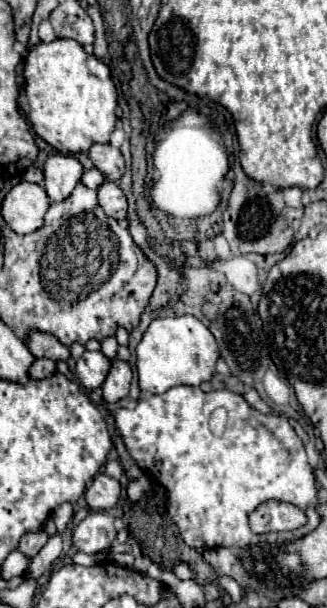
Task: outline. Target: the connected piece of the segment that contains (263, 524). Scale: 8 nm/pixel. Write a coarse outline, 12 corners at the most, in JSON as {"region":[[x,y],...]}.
{"region":[[265,501],[251,515],[253,533],[299,529],[307,515],[283,501]]}

